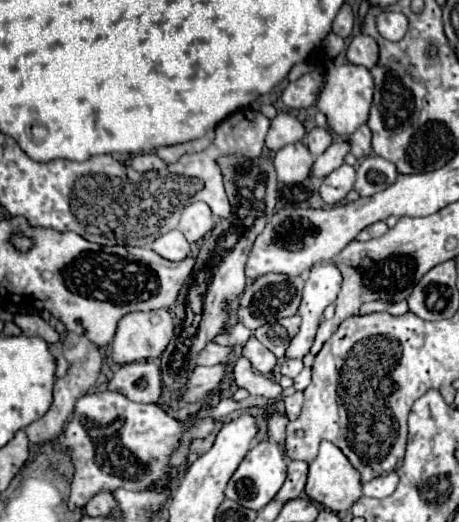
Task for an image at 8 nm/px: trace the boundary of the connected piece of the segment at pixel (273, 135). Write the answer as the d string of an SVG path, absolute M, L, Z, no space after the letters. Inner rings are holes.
M279 113L271 121L271 127L269 127L269 133L267 133L267 139L265 139L265 147L269 151L279 151L289 143L303 141L305 133L307 131L305 131L305 127L299 119L295 119L289 113Z

